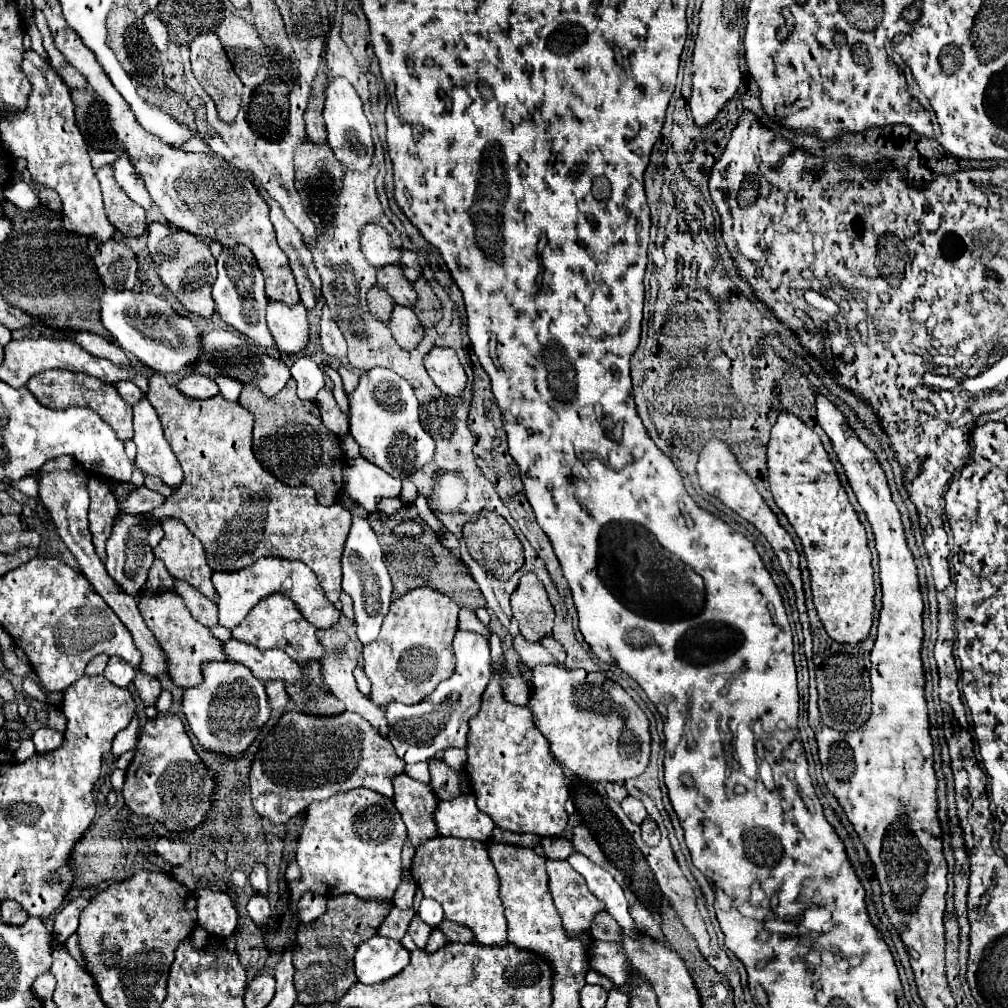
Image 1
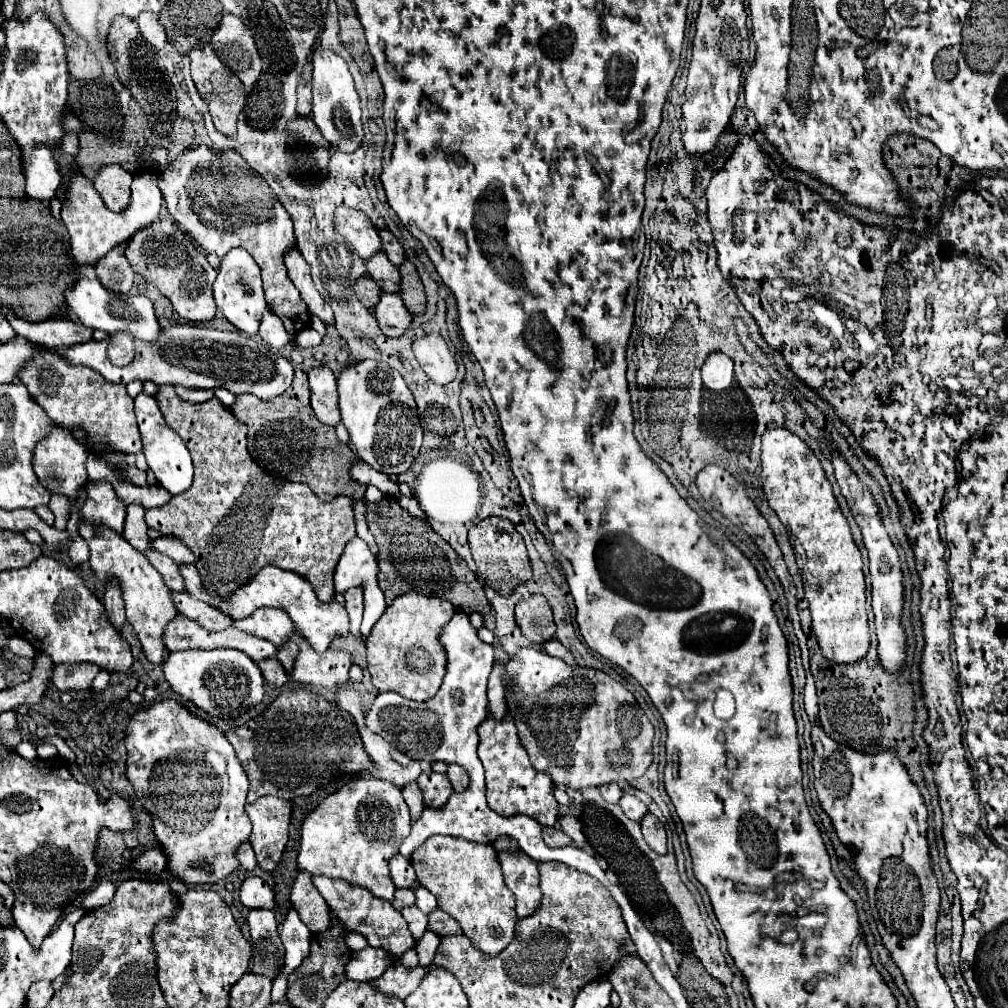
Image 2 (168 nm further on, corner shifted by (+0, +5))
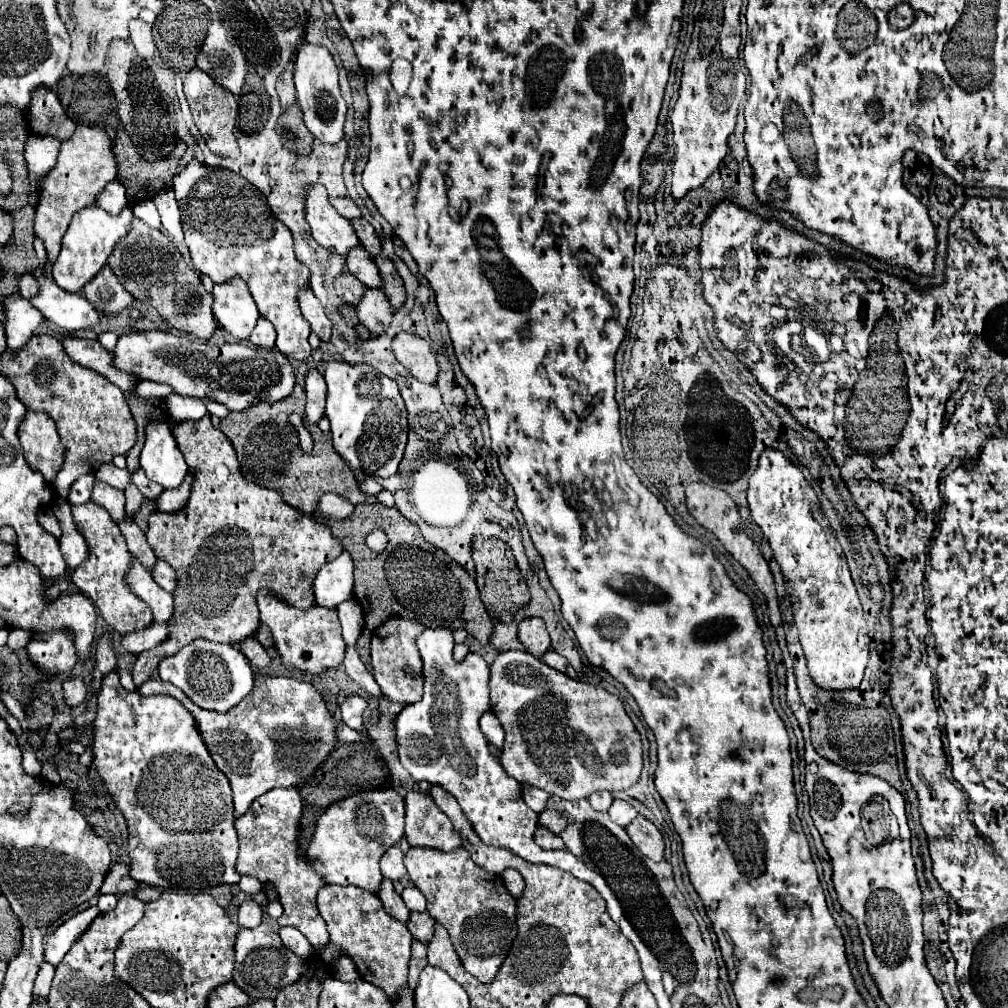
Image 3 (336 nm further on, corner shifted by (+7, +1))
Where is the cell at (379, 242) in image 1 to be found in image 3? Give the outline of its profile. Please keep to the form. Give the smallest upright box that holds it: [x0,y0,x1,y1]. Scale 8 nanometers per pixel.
[305,185,359,255]

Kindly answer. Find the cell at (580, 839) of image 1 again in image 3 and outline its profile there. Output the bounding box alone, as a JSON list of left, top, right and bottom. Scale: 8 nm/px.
[539,807,567,833]

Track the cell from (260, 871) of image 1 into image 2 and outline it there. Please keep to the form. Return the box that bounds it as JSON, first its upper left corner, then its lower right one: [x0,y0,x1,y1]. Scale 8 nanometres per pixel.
[240,875,274,909]

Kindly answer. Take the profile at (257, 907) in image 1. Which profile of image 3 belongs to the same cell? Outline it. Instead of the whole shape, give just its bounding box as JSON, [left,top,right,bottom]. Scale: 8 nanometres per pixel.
[233,923,307,999]

